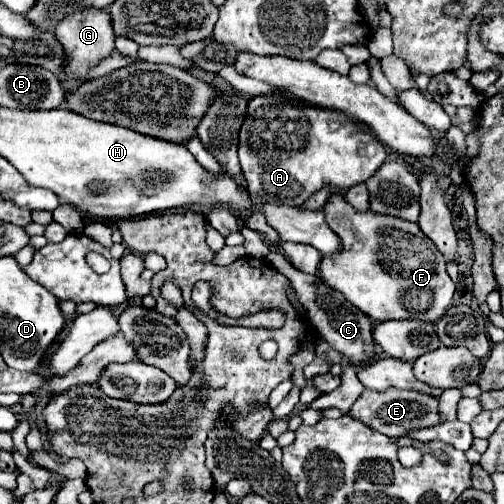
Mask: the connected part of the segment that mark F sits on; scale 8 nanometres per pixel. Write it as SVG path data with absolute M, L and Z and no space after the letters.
M333 194L329 202L325 204L325 218L327 224L341 236L343 240L343 252L333 256L323 256L319 266L319 276L325 284L329 284L335 290L341 290L341 294L357 306L363 314L371 316L375 322L383 320L425 320L425 322L437 322L445 310L453 304L455 296L455 282L445 272L445 258L429 240L421 228L415 222L407 222L393 216L373 214L373 212L357 212L353 210L341 194Z

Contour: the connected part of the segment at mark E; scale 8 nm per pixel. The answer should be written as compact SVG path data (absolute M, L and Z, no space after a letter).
M393 388L385 390L385 392L365 390L357 398L357 402L349 410L349 414L353 418L361 420L363 424L367 424L369 428L385 434L385 436L405 436L413 430L441 424L439 400L431 394L423 394L423 392L417 392L417 390L393 390Z

